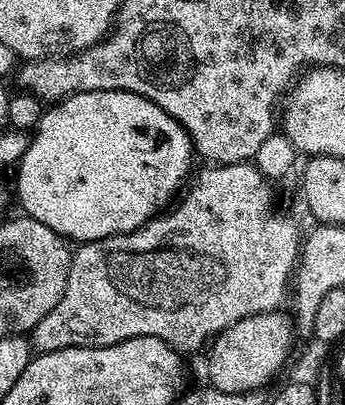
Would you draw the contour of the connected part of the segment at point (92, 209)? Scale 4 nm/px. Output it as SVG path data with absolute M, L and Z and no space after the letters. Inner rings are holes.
M93 90L92 92L70 94L62 101L55 102L49 108L43 109L42 118L32 131L30 146L22 153L22 157L17 163L18 202L22 205L21 213L32 220L40 220L40 224L52 228L67 240L75 238L75 243L78 244L95 242L97 238L110 238L114 234L126 234L129 230L138 230L141 226L146 225L151 218L155 217L159 208L165 207L179 193L180 187L183 185L182 177L186 173L188 173L187 175L191 173L190 158L192 159L192 147L189 134L176 119L168 116L168 112L164 112L159 106L152 104L152 100L123 90Z

